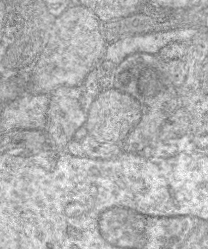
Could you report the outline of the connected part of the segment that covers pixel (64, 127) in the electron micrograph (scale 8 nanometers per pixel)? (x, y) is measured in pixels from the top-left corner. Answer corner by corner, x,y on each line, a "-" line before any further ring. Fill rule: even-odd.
97,66
81,85
61,86
51,93
44,131
48,148
66,149
76,131
85,125
89,109
101,92

